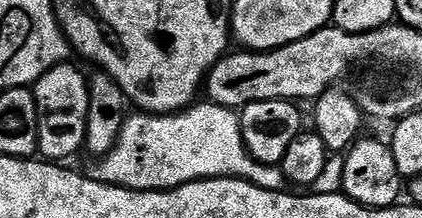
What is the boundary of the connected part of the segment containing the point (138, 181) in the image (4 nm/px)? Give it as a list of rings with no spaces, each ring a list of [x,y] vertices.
[[[210,100],[196,101],[170,114],[132,113],[123,123],[113,148],[96,162],[99,163],[89,170],[89,176],[94,182],[123,186],[127,190],[176,190],[178,186],[200,182],[203,178],[240,178],[266,190],[283,190],[288,185],[287,178],[279,166],[261,164],[253,160],[243,143],[239,114]]]

